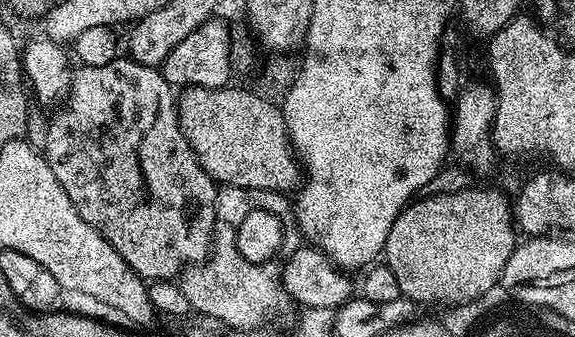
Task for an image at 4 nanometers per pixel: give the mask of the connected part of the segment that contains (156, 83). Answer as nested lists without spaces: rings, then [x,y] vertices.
[[[118,56],[114,62],[103,68],[81,66],[78,71],[78,74],[76,71],[72,75],[69,93],[52,111],[52,113],[54,112],[53,119],[52,116],[48,119],[47,144],[43,149],[47,164],[51,168],[51,172],[55,172],[55,180],[59,180],[59,184],[63,184],[63,192],[67,192],[67,196],[79,212],[79,216],[83,216],[83,220],[87,220],[87,224],[91,224],[91,228],[95,228],[109,241],[111,248],[115,248],[115,252],[119,252],[119,256],[123,256],[126,264],[140,278],[146,280],[176,279],[186,268],[204,262],[213,249],[213,225],[215,224],[215,204],[219,186],[211,176],[207,176],[207,172],[203,172],[191,144],[187,144],[187,136],[183,136],[183,128],[179,124],[177,115],[177,98],[174,87],[170,86],[168,80],[161,75],[158,67],[144,66],[134,62],[129,56]]]

